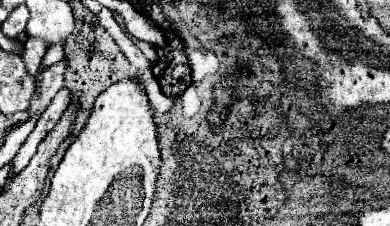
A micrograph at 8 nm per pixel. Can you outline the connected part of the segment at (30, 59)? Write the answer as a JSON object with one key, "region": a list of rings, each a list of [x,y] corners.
{"region":[[[28,38],[24,46],[26,46],[24,48],[26,54],[22,56],[22,60],[24,60],[28,72],[32,72],[32,76],[36,76],[38,66],[40,66],[40,62],[42,62],[46,50],[48,50],[48,42],[42,40],[42,38]]]}

